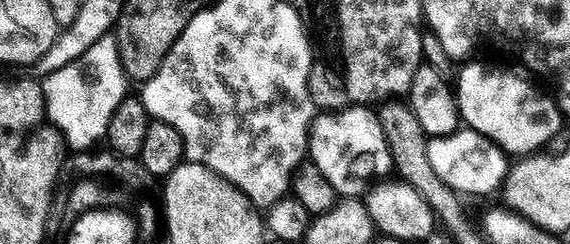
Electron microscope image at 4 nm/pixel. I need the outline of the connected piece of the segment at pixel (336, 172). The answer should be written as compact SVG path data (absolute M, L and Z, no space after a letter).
M344 106L336 110L325 110L314 115L313 124L309 127L308 159L335 186L338 197L357 198L370 187L371 182L380 181L393 172L393 159L387 150L387 138L383 138L383 126L379 126L379 118L376 111L369 106Z

